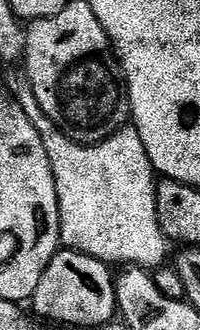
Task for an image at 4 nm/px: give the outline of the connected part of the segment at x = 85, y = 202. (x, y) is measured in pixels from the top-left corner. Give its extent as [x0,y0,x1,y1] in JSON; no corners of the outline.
[16,77,171,269]

